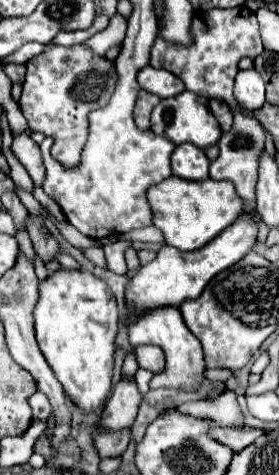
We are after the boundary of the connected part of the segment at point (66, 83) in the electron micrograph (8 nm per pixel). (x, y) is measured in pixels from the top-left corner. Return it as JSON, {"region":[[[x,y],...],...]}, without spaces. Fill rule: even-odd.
{"region":[[[51,45],[45,53],[33,57],[27,63],[27,77],[23,83],[19,107],[31,131],[39,131],[55,141],[51,155],[63,165],[73,167],[79,163],[81,149],[87,141],[87,113],[107,105],[115,89],[115,81],[115,65],[105,57],[99,57],[81,45]]]}

